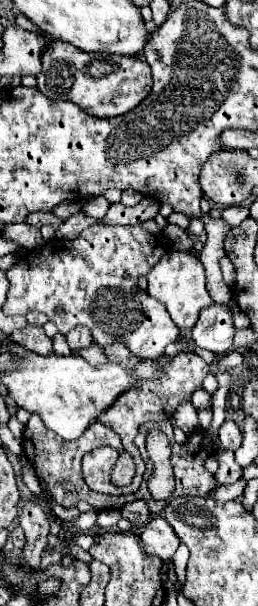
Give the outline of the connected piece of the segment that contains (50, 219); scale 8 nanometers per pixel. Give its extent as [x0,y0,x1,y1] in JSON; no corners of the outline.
[25,212,63,228]

